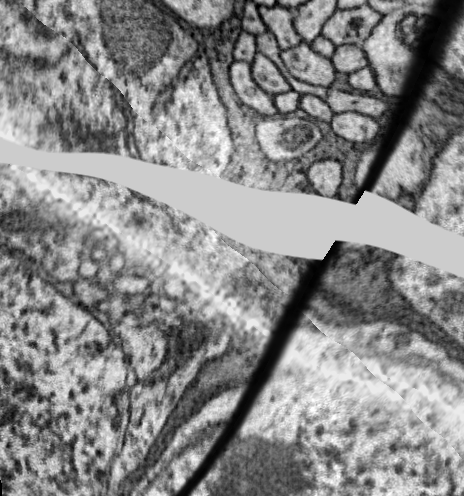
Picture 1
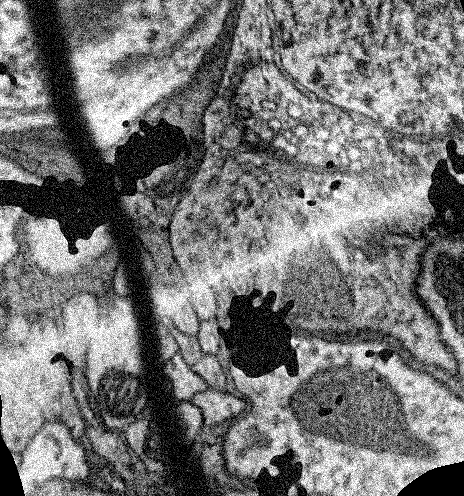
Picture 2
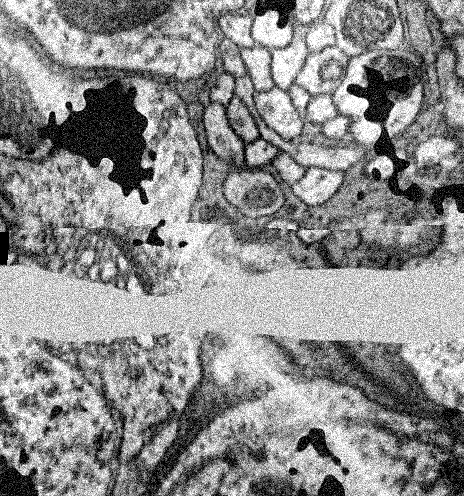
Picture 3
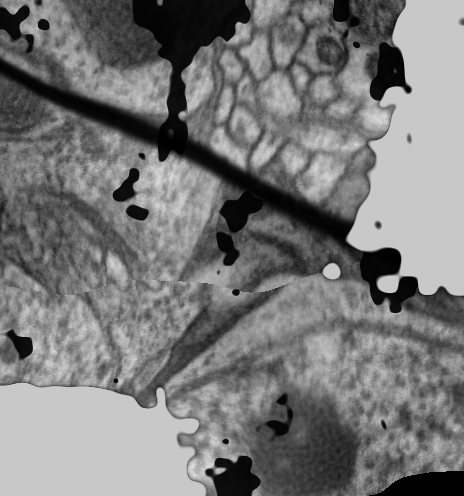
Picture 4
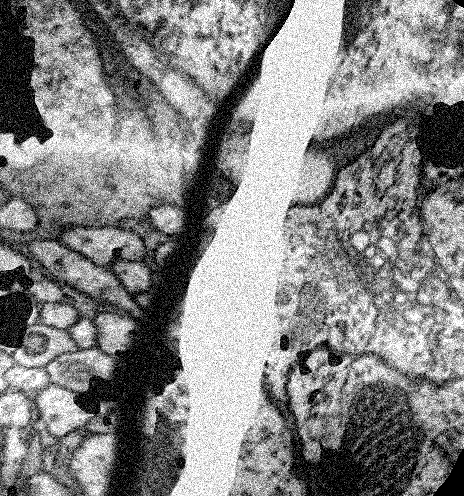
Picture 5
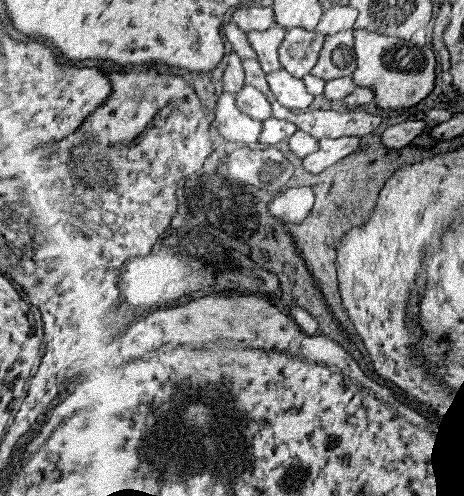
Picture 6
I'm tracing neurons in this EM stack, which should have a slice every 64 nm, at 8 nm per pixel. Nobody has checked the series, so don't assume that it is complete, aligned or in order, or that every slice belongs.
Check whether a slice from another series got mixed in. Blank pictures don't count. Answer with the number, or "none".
none

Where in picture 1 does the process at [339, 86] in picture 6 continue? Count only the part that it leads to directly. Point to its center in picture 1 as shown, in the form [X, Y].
[350, 59]

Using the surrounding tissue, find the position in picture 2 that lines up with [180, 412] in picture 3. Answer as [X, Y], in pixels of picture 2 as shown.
[227, 75]

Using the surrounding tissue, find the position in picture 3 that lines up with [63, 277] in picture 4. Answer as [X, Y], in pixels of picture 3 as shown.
[84, 350]

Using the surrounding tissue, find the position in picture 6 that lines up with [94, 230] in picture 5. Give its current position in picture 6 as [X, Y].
[335, 163]

